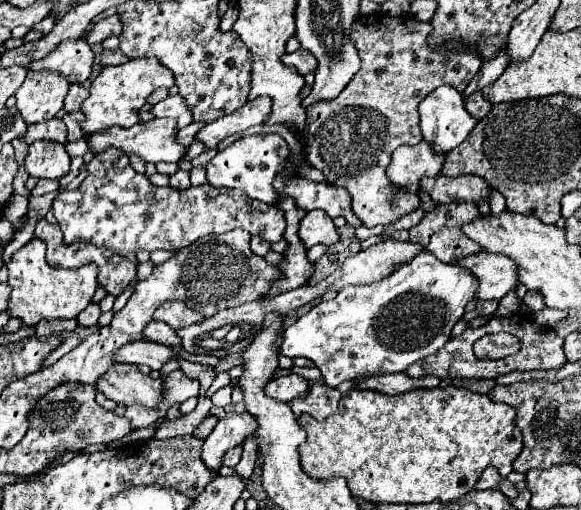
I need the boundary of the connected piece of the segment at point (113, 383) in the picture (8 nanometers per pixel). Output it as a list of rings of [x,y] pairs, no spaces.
[[[120,363],[118,369],[108,369],[96,383],[96,389],[108,399],[124,405],[142,403],[154,407],[162,399],[162,381],[142,375],[136,365]]]

